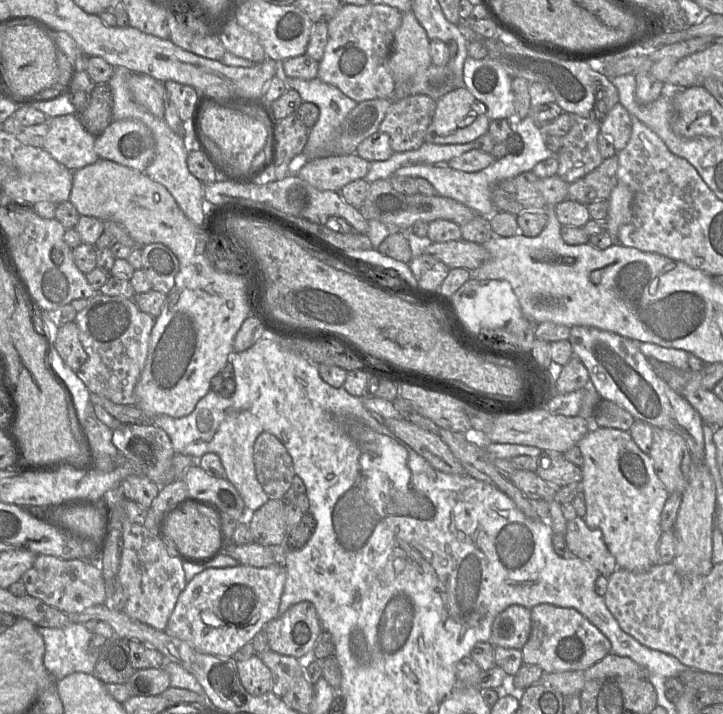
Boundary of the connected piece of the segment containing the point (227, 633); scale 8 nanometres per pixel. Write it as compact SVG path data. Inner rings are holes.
M280 561L266 568L241 564L207 568L195 575L181 592L165 631L198 652L232 657L278 616L285 580L286 569Z

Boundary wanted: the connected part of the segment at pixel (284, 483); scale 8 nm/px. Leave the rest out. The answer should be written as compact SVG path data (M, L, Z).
M261 433L253 446L257 480L269 499L281 500L296 475L293 461L282 442L274 435Z

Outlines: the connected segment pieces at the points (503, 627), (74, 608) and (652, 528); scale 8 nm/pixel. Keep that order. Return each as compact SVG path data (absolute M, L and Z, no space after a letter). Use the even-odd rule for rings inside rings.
M511 605L495 617L490 643L495 647L522 649L530 632L531 610L521 605Z
M37 555L32 567L21 577L26 594L69 614L106 602L106 586L98 562L83 559L62 559Z
M591 427L577 446L584 459L581 471L586 515L583 519L587 526L601 530L604 541L619 568L646 571L658 564L658 543L663 533L661 513L669 493L656 475L651 457L640 450L629 431L615 428Z

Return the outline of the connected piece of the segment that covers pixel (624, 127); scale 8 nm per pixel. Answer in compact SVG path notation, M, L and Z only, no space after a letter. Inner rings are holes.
M617 103L604 115L600 132L612 139L617 153L626 147L631 137L631 116L622 104Z

